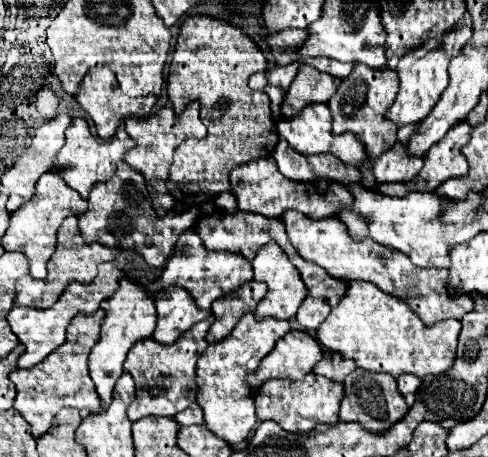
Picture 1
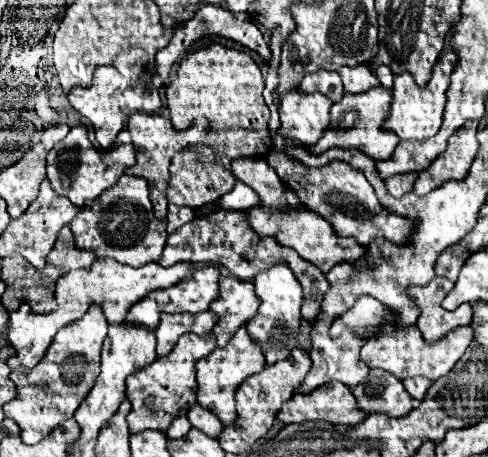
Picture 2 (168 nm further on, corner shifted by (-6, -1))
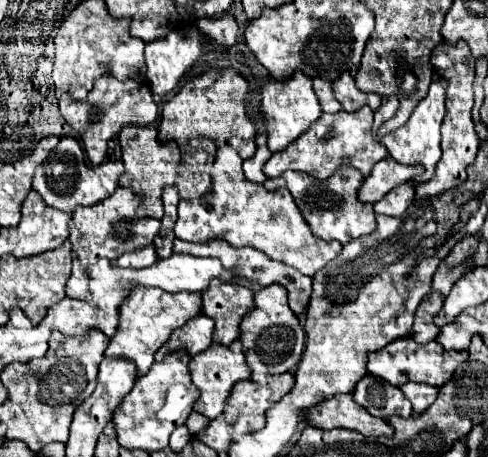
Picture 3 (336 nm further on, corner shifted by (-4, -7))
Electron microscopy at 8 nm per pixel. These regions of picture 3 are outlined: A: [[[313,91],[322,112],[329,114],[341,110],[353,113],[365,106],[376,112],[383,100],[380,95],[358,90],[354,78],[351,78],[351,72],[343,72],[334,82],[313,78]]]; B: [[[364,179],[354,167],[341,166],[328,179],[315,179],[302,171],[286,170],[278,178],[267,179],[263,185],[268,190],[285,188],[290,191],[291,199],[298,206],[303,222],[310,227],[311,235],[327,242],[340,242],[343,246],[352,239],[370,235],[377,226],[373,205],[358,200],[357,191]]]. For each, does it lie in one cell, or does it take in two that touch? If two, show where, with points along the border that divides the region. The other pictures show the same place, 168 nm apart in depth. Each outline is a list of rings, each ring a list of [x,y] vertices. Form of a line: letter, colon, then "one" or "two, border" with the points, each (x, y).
A: two, border (331, 82), (332, 94), (342, 109)
B: one

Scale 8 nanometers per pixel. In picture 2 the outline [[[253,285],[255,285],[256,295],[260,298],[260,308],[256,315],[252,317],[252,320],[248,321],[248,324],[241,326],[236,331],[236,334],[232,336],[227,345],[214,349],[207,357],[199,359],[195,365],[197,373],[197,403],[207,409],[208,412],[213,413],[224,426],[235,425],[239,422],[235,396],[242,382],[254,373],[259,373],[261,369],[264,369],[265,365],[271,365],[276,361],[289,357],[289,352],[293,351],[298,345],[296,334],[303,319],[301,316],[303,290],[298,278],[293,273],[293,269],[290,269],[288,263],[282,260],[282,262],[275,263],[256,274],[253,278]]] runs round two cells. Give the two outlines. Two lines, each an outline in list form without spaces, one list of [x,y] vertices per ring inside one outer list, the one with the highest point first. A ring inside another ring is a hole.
[[[284,260],[256,274],[253,278],[253,285],[255,285],[256,295],[260,298],[260,308],[256,315],[252,317],[252,320],[245,324],[245,327],[247,327],[252,339],[259,342],[266,363],[271,365],[289,357],[289,352],[293,351],[298,345],[296,334],[303,319],[301,316],[302,285],[294,275],[293,269],[290,269],[288,263]]]
[[[241,326],[228,344],[217,348],[207,357],[199,359],[195,365],[197,373],[197,403],[213,413],[224,426],[239,422],[235,396],[238,388],[247,377],[259,373],[267,365],[265,355],[259,342],[253,340],[247,327]]]

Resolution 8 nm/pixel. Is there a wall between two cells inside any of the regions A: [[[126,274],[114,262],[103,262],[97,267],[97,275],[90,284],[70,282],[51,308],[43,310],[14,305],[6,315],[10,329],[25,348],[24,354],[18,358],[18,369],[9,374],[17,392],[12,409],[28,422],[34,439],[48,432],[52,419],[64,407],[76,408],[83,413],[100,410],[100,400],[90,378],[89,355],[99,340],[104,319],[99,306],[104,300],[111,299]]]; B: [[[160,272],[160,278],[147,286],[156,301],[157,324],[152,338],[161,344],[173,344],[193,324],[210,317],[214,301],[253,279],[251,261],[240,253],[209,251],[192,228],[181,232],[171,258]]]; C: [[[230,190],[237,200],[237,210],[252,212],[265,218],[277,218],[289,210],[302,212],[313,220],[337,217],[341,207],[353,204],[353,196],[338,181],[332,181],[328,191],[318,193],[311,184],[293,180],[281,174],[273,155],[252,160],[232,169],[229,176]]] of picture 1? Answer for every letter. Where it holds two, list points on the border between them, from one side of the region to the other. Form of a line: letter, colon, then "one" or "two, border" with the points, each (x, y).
A: two, border (98, 310), (78, 313), (65, 329), (64, 340), (59, 345), (40, 362), (18, 369)
B: two, border (155, 297), (162, 289), (175, 285), (182, 287), (199, 308), (210, 310)
C: one

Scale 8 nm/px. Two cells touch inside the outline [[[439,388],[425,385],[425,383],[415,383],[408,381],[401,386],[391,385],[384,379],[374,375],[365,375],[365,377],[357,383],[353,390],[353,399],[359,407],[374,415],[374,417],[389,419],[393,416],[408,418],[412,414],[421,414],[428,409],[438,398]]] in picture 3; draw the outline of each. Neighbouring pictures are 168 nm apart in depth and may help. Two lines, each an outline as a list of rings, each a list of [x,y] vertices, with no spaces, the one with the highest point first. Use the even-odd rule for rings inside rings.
[[[367,374],[357,383],[353,399],[374,417],[388,420],[393,416],[408,418],[413,414],[413,405],[404,396],[400,386],[391,385],[374,375]]]
[[[408,381],[400,386],[402,393],[413,405],[413,414],[421,414],[438,398],[439,388]]]

